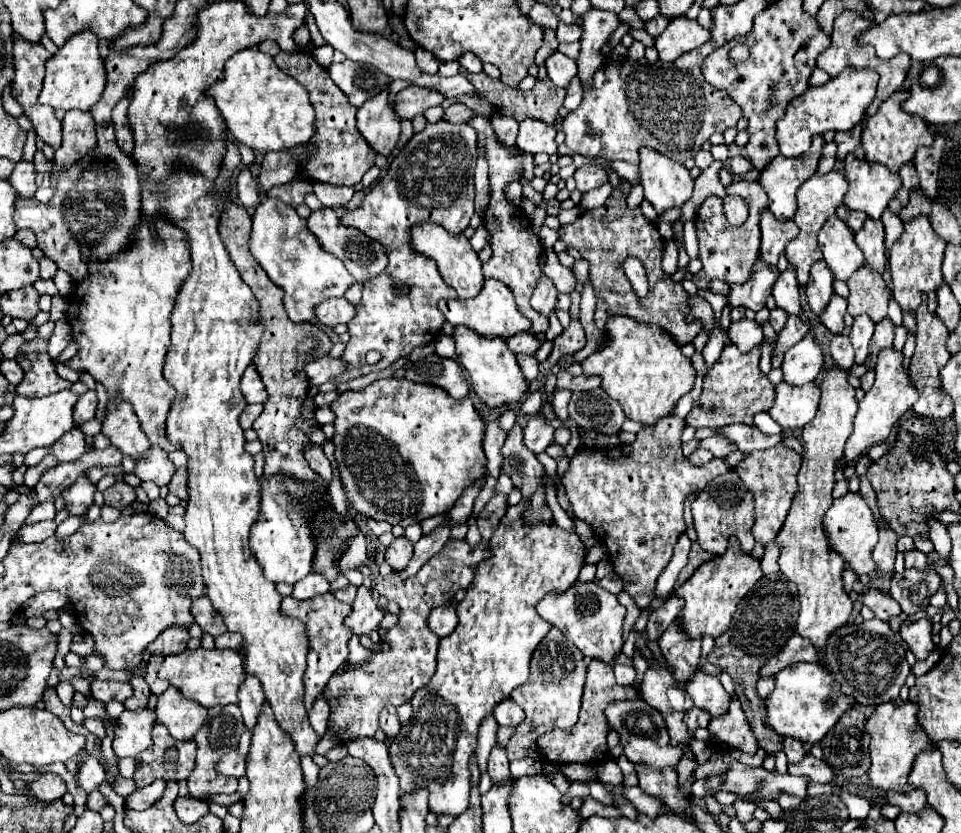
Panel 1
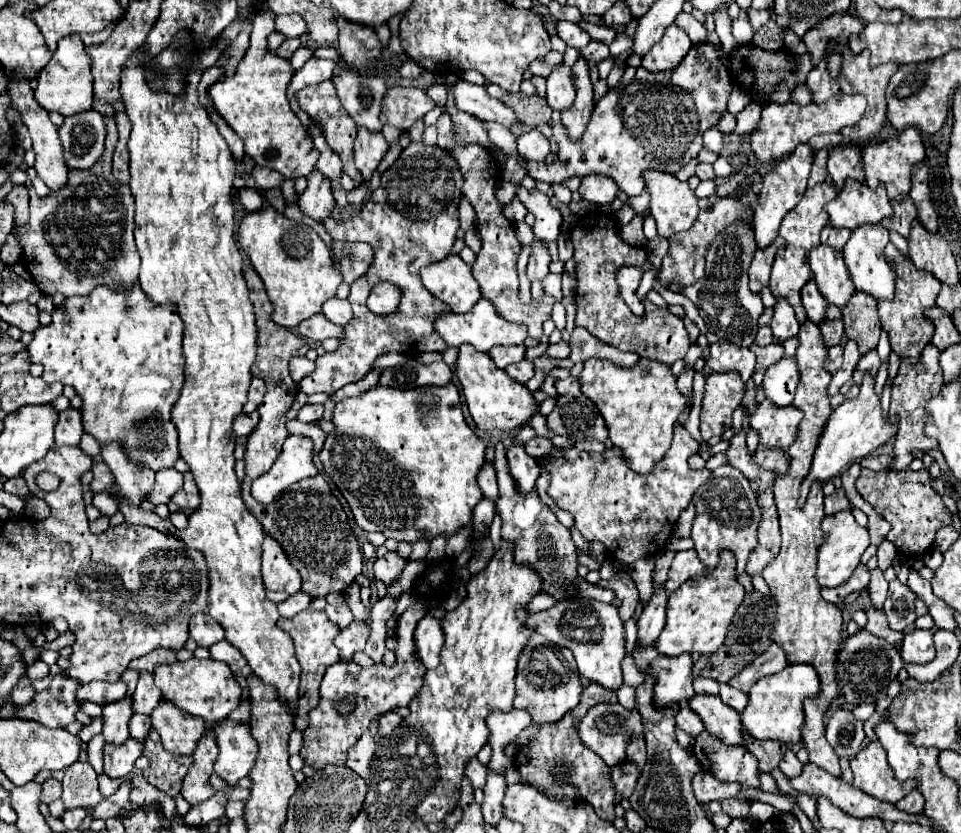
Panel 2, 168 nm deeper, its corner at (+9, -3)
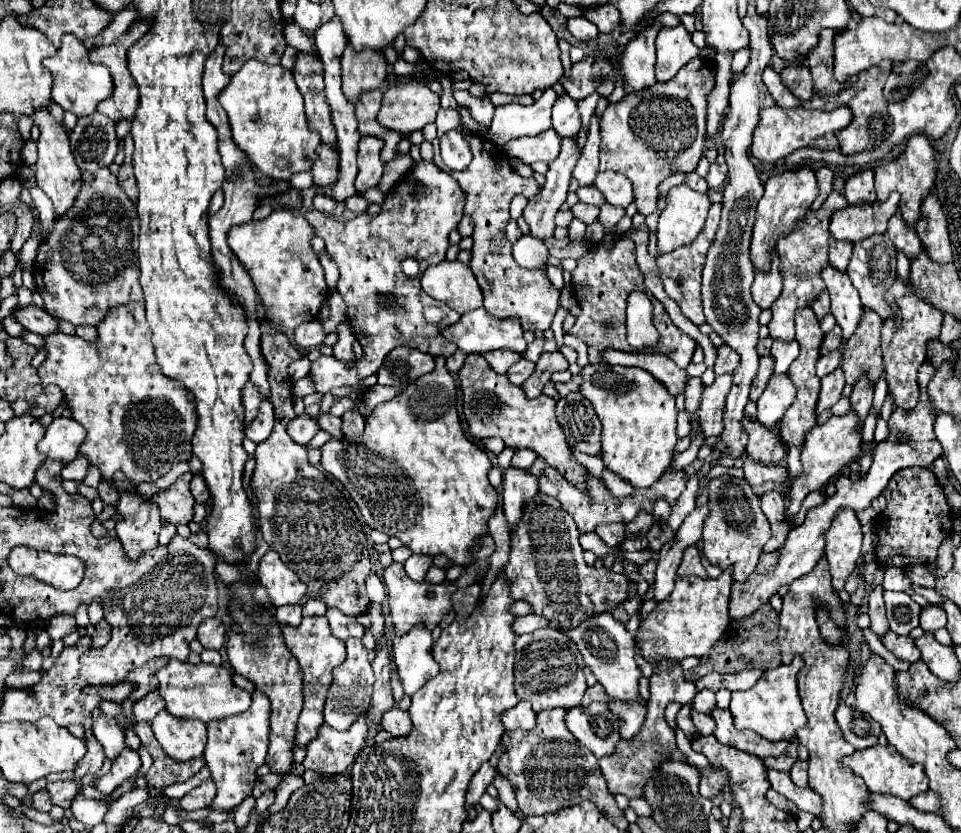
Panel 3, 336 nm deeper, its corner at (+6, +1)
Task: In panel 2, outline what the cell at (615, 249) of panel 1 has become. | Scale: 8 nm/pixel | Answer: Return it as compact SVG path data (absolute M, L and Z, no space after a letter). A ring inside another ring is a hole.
M591 212L589 216L581 216L573 222L571 228L573 242L573 260L577 262L577 318L575 324L589 330L599 340L623 350L635 352L645 358L653 358L663 364L673 364L683 358L689 350L689 332L681 318L675 314L653 314L657 308L653 304L645 304L645 314L635 316L619 296L619 288L615 282L615 264L627 262L645 262L647 252L643 248L627 244L619 236L617 222L603 212Z

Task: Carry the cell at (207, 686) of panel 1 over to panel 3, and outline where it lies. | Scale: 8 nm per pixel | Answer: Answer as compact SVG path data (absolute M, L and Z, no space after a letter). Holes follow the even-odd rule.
M170 660L162 670L158 670L158 680L160 688L158 694L166 702L166 710L184 720L222 720L232 714L242 714L250 706L250 694L246 690L240 690L232 684L232 674L222 668L222 666L212 666L212 664L188 664L180 660Z

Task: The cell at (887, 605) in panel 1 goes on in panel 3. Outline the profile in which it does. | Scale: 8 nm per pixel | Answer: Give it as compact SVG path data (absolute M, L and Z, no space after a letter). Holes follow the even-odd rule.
M888 632L888 636L884 636L882 644L898 660L906 660L906 662L918 662L920 660L920 650L916 648L916 644L914 644L914 640L910 636L896 636L894 632Z

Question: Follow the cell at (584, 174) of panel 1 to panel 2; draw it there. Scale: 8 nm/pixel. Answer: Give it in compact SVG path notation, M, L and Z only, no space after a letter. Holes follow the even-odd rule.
M597 174L583 176L579 186L583 200L593 204L611 204L617 198L617 190L619 190L617 184L613 184L609 176L597 176Z

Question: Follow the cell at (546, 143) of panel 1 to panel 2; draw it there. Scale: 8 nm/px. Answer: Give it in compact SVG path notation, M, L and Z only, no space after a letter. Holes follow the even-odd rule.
M531 130L525 132L517 138L517 150L521 152L521 156L535 160L535 162L543 162L549 156L549 140L539 132L539 130Z

